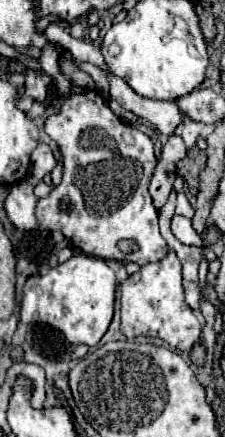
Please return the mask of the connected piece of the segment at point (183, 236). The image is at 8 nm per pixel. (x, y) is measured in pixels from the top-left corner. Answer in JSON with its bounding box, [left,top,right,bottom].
[171,214,200,246]

